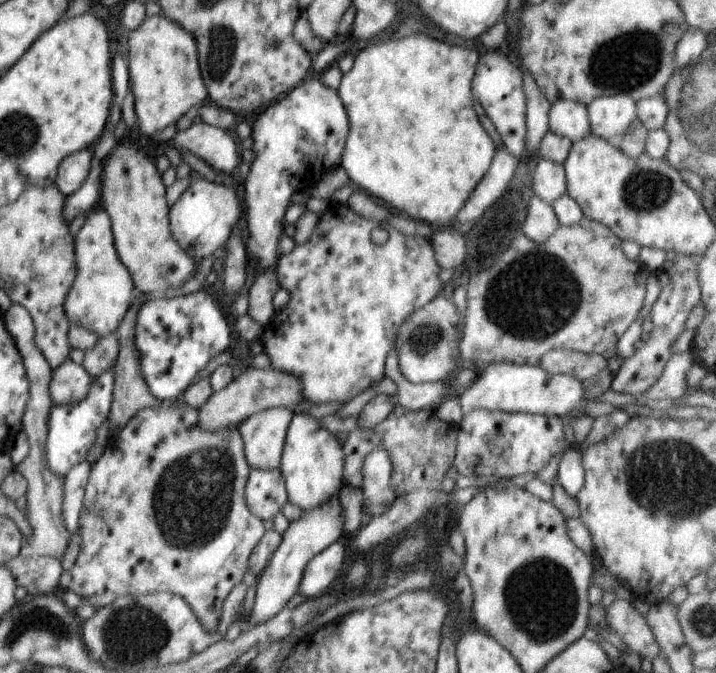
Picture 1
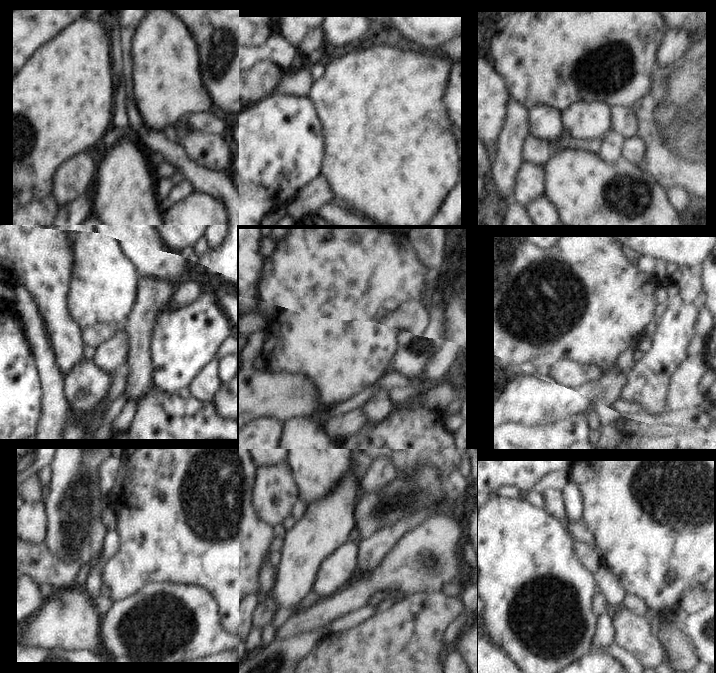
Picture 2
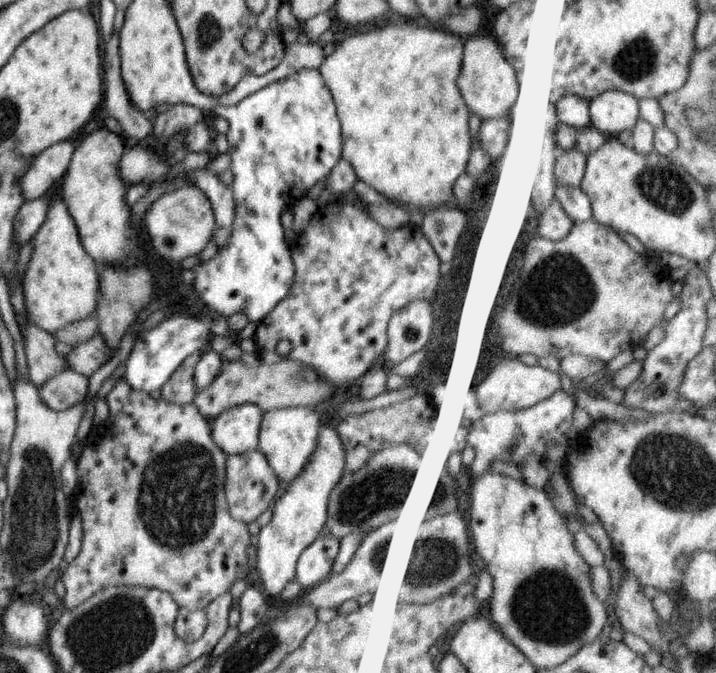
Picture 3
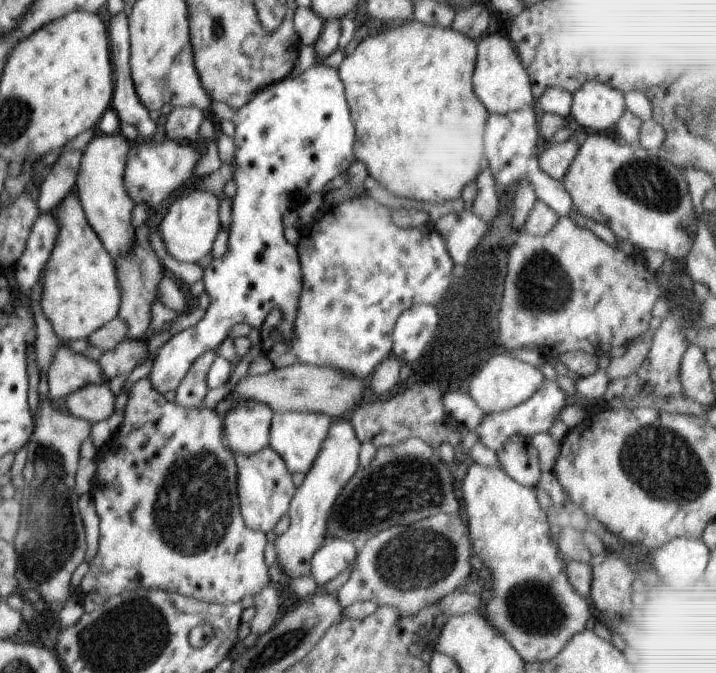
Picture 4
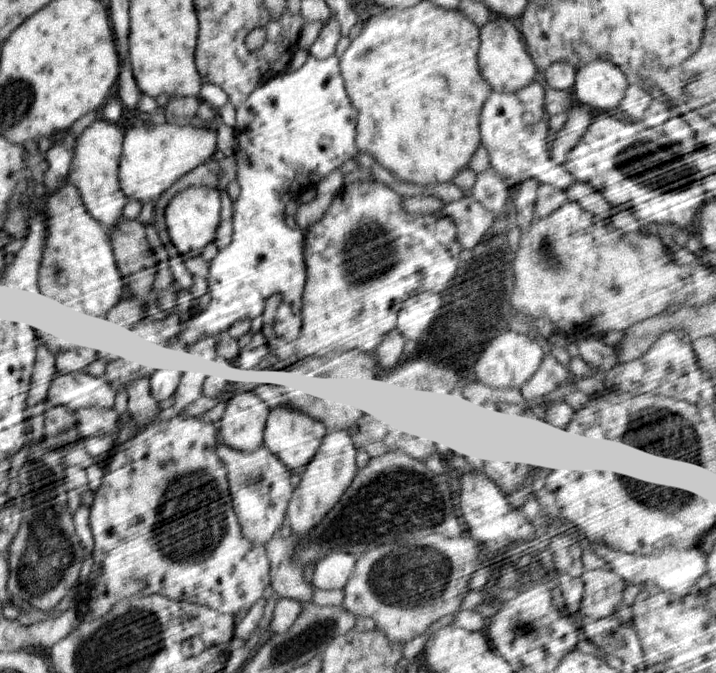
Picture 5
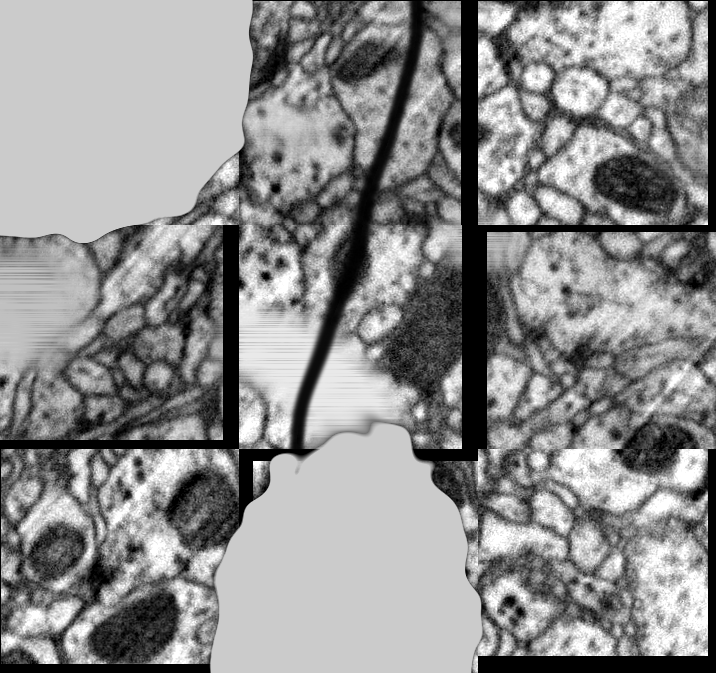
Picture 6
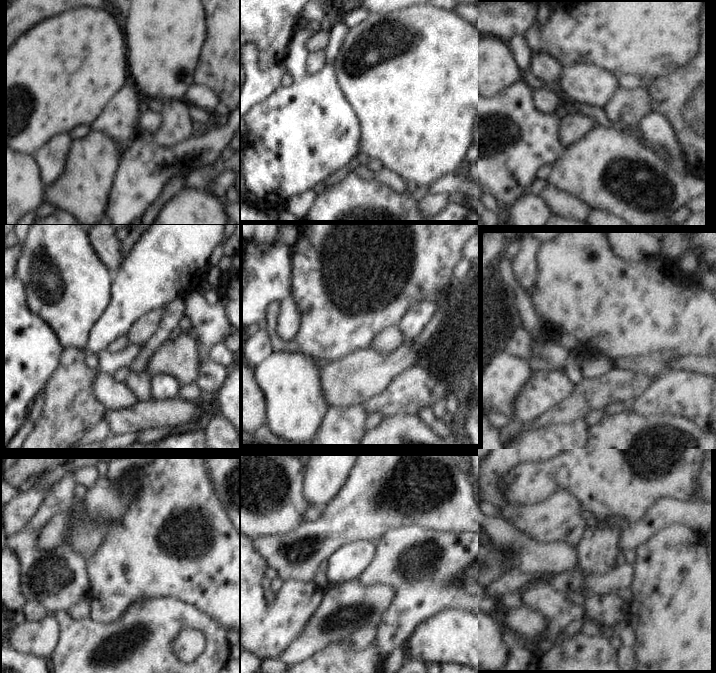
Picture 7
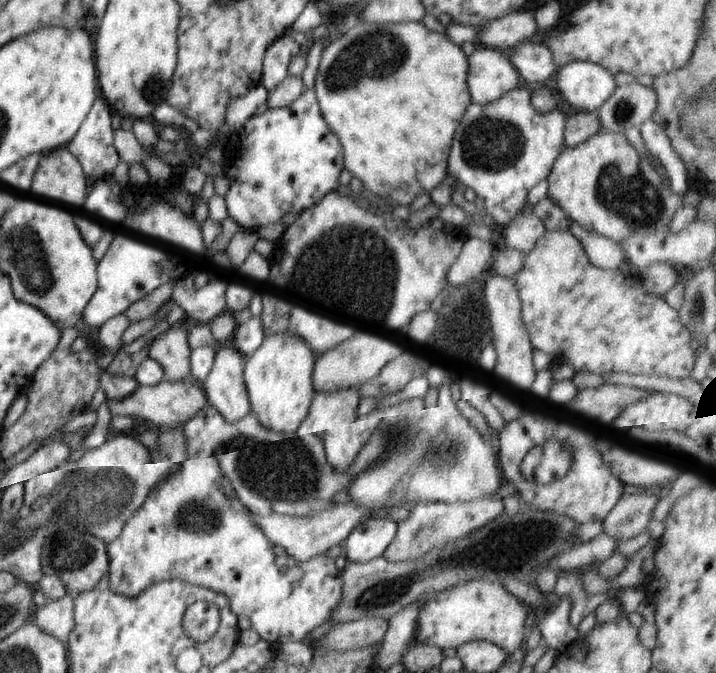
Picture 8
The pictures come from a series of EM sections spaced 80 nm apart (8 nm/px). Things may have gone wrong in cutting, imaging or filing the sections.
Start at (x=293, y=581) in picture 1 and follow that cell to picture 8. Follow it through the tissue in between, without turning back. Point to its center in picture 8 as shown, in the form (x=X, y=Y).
(x=331, y=418)

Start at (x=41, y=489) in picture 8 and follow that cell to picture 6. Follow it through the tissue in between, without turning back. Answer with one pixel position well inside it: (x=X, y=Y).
(x=18, y=500)

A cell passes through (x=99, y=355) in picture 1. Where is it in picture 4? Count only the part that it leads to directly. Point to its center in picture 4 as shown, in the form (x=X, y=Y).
(x=116, y=364)

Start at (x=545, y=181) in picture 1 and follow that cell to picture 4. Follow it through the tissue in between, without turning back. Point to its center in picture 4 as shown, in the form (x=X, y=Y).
(x=555, y=162)

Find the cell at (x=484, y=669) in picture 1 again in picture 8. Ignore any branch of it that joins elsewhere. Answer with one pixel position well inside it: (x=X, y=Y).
(x=475, y=611)

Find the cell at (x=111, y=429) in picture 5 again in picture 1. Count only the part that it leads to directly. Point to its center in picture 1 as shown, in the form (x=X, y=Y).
(x=70, y=383)

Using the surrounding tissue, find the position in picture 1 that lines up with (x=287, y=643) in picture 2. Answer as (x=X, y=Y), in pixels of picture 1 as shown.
(x=277, y=640)

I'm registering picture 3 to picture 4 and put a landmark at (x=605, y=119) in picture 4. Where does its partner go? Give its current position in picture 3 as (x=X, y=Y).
(x=617, y=122)

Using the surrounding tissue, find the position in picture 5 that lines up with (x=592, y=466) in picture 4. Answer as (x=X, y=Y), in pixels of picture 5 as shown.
(x=588, y=481)

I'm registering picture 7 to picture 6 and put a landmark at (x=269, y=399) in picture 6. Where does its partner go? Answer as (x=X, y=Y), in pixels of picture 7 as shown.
(x=272, y=391)

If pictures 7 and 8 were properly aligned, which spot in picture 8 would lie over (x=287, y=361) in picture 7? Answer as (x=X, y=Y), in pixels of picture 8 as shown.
(x=275, y=354)

